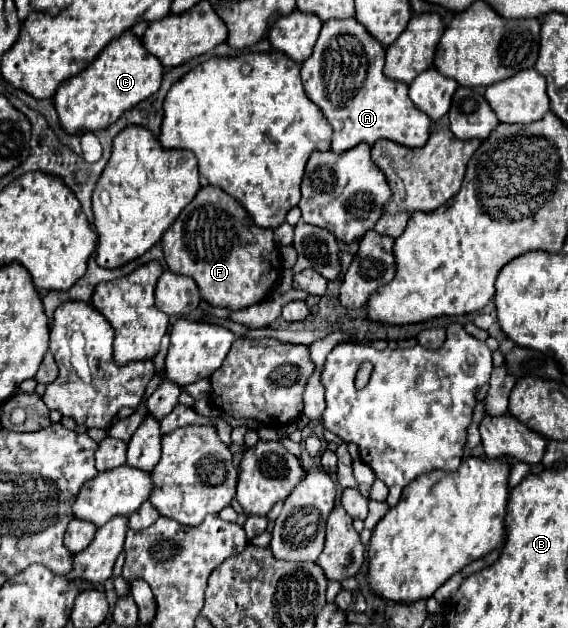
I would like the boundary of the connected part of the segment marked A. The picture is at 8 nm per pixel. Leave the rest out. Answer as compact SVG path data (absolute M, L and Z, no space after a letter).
M356 18L324 22L312 56L302 62L302 82L308 98L322 108L334 128L330 146L334 152L346 152L360 142L374 146L380 138L412 148L426 144L430 118L410 102L408 86L386 78L382 70L384 46L370 38Z

